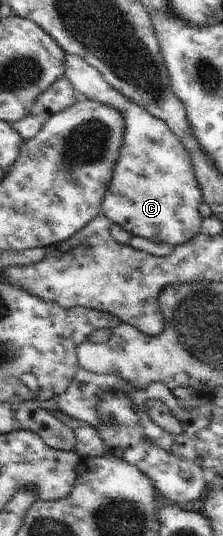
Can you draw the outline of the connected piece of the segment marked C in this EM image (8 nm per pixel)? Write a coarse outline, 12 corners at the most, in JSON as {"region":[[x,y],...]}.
{"region":[[82,56],[64,77],[113,105],[123,144],[100,204],[132,236],[176,247],[201,231],[203,195],[165,121]]}

